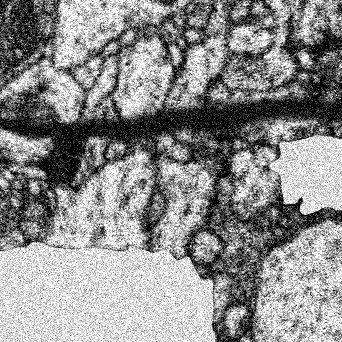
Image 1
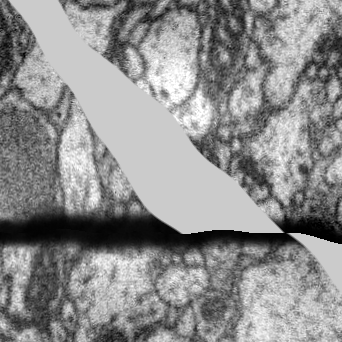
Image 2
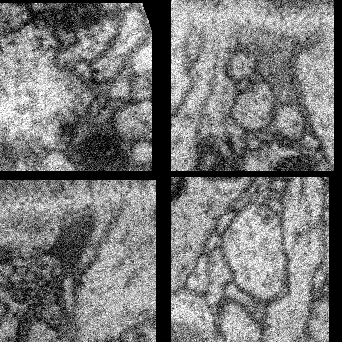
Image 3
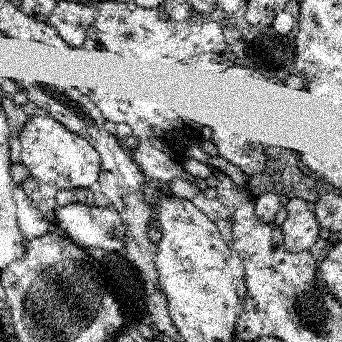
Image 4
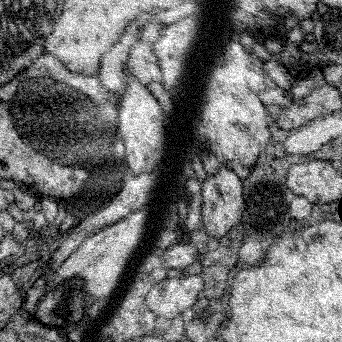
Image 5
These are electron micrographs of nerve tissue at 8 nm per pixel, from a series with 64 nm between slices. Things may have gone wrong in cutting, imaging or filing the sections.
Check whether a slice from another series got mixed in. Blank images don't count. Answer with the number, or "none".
none

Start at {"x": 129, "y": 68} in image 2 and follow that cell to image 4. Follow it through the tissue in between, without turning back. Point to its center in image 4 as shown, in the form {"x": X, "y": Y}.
{"x": 45, "y": 195}

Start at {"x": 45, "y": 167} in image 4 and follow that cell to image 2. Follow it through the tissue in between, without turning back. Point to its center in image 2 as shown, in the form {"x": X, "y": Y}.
{"x": 170, "y": 48}

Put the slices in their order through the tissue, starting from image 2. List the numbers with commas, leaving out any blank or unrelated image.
2, 5, 4, 3, 1

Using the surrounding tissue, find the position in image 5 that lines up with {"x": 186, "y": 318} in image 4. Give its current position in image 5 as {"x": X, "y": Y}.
{"x": 87, "y": 253}

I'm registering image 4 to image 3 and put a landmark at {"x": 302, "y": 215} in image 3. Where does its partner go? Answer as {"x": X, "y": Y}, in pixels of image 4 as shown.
{"x": 62, "y": 101}

